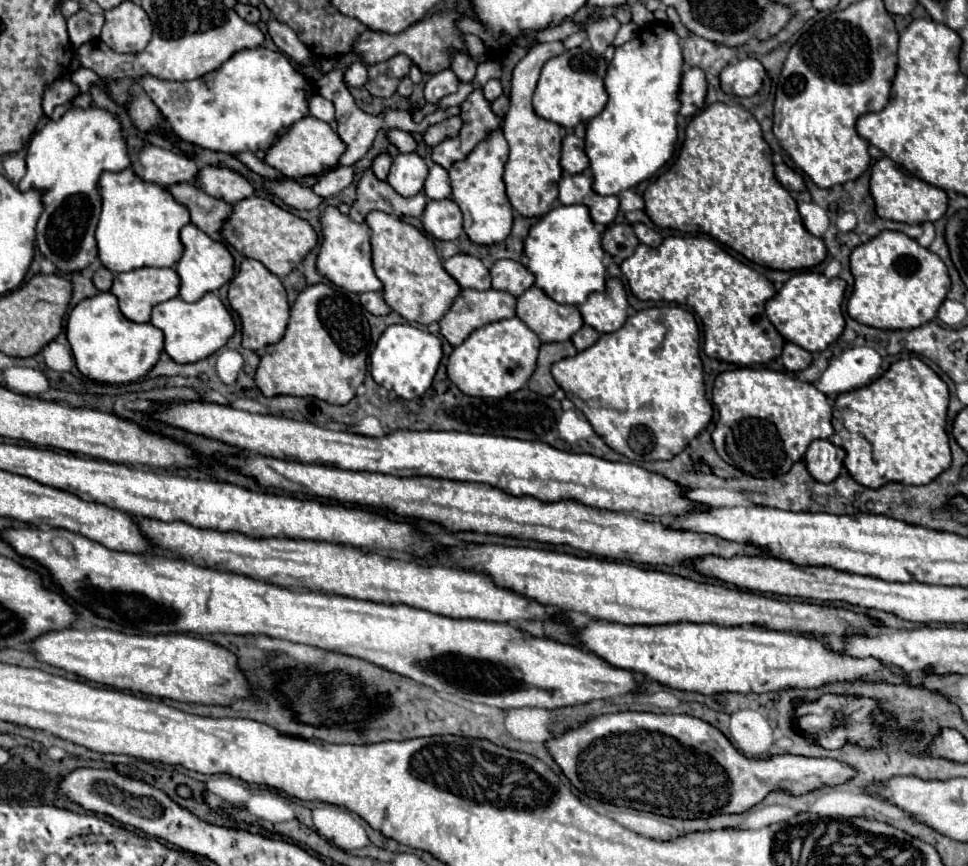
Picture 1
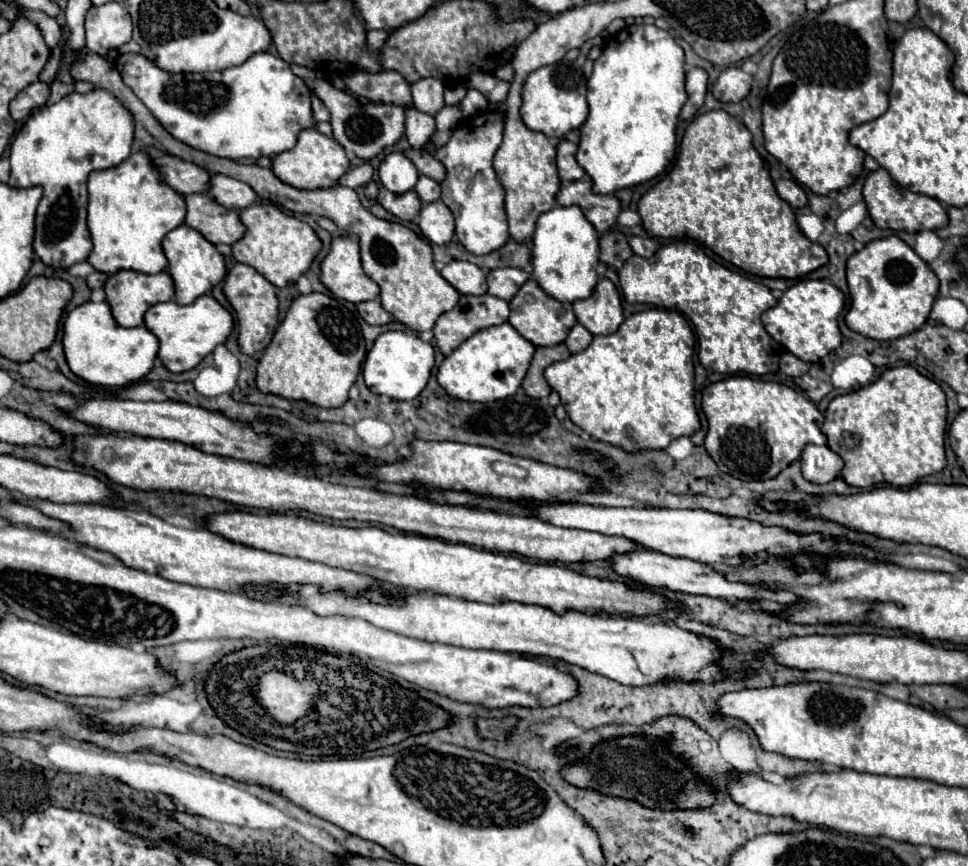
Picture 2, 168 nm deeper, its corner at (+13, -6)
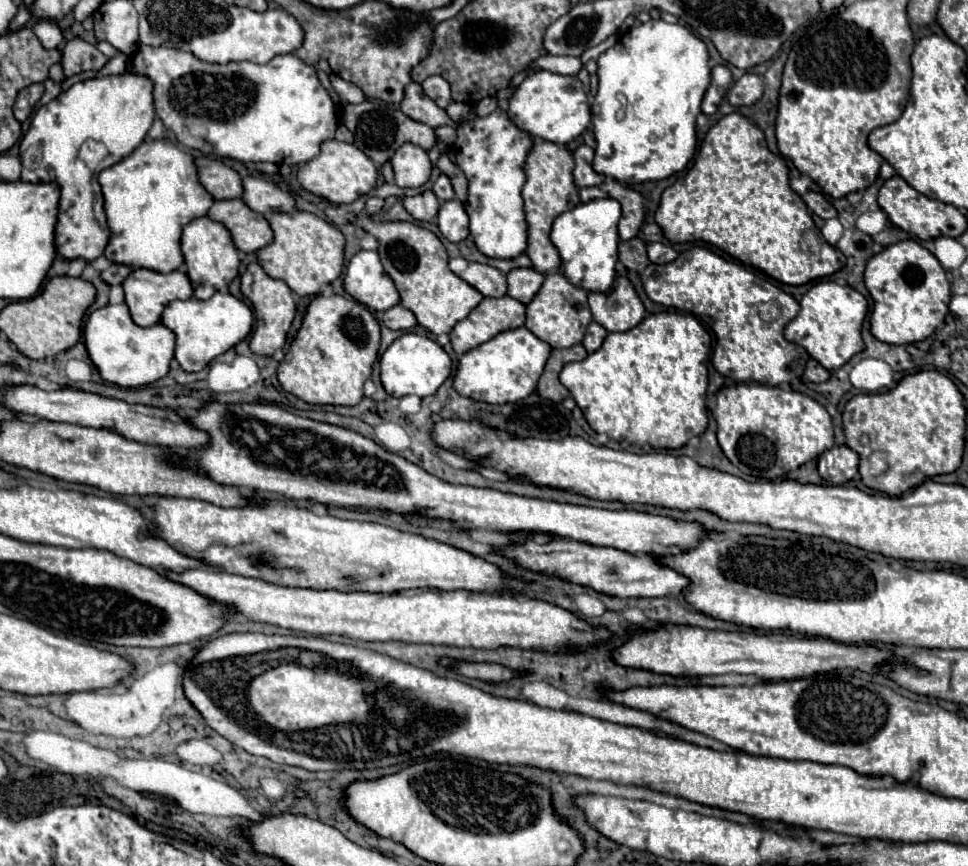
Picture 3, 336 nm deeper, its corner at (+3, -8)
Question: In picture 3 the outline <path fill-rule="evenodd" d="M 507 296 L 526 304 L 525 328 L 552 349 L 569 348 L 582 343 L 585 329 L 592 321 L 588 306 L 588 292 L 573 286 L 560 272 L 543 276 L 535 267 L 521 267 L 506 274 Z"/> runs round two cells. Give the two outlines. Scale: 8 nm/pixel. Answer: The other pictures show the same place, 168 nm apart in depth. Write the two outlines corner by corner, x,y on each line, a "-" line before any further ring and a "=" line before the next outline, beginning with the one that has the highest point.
521,267
510,270
506,274
506,281
506,295
527,305
538,294
545,277
535,267
=
550,272
544,277
545,281
538,294
535,294
533,300
526,305
525,328
539,340
547,342
552,349
569,348
582,343
585,329
592,321
588,292
569,283
563,273

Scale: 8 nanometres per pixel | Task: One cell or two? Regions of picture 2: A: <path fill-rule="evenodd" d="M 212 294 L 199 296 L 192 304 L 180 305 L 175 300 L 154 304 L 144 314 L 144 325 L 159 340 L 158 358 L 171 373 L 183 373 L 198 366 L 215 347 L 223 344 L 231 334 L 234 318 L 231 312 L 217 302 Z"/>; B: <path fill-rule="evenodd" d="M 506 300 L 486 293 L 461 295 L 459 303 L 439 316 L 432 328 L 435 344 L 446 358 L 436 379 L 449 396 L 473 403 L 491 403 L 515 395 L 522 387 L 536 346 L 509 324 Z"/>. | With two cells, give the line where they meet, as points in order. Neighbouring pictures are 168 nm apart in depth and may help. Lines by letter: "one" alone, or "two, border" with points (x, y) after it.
A: one
B: two, border (508, 321), (479, 329), (446, 356)

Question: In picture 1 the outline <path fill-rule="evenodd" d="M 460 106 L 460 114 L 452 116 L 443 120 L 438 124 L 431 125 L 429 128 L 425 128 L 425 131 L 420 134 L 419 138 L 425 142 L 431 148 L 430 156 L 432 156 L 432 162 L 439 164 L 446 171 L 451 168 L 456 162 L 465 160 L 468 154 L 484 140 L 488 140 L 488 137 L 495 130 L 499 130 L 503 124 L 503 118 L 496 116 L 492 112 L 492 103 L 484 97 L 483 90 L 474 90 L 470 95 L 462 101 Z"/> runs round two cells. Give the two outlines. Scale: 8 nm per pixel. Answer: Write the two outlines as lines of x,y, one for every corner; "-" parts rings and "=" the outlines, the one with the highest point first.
474,90
462,101
460,114
462,124
458,135
442,139
431,148
432,162
446,171
456,162
465,160
468,154
503,124
503,118
492,112
492,103
484,97
483,90
=
458,115
452,116
443,120
443,122
425,128
425,131
420,134
419,138
429,147
434,147
437,146
438,143
442,142
442,139
458,135
461,124
461,118
458,117

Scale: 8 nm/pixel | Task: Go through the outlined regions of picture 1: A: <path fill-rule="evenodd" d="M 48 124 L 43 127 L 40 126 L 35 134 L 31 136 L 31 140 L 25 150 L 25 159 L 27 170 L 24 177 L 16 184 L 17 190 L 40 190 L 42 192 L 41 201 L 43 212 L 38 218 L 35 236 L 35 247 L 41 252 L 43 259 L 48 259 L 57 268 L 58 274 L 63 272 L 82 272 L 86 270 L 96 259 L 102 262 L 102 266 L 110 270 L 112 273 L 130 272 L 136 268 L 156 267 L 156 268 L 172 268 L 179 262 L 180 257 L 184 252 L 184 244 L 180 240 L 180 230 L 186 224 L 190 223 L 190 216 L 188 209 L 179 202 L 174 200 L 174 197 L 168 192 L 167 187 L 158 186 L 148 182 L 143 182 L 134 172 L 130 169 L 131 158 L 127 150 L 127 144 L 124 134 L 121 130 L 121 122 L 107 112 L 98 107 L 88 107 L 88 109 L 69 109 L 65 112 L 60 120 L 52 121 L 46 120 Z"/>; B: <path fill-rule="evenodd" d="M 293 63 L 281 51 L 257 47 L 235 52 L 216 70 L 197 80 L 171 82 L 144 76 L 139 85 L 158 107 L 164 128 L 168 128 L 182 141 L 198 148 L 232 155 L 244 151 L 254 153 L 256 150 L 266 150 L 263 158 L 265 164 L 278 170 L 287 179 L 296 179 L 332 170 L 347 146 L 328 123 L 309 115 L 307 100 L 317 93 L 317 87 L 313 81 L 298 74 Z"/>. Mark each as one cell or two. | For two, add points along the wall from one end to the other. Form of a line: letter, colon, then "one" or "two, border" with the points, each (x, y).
A: two, border (129, 167), (120, 171), (106, 170), (98, 178), (100, 212), (94, 230), (97, 258)
B: two, border (308, 115), (304, 115), (294, 121), (273, 140), (267, 150)

